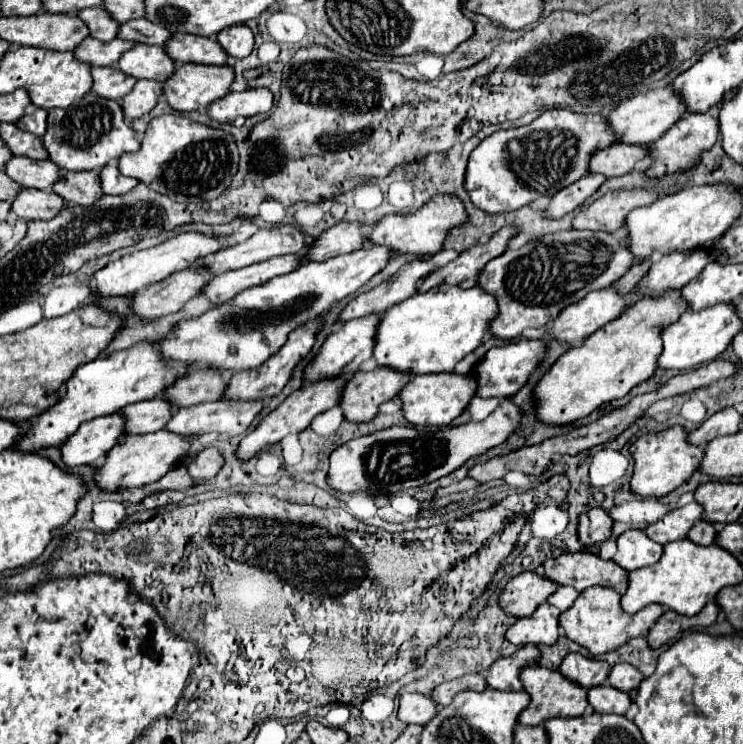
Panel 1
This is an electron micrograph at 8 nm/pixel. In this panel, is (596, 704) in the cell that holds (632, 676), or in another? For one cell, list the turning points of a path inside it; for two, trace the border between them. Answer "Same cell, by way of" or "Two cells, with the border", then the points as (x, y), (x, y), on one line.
Two cells, with the border (607, 681), (608, 685), (613, 686), (613, 688), (616, 688), (621, 692), (627, 693)

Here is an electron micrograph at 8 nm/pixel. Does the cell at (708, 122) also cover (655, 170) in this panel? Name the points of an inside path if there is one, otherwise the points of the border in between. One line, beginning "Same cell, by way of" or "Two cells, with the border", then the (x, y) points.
Same cell, by way of (670, 154), (658, 165)

